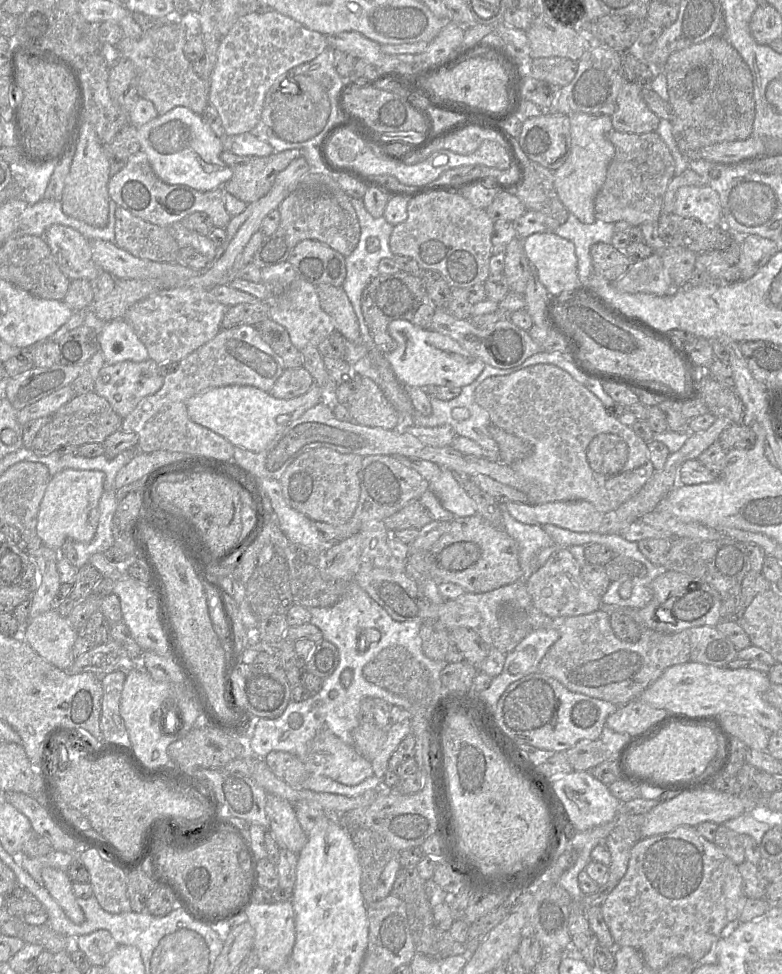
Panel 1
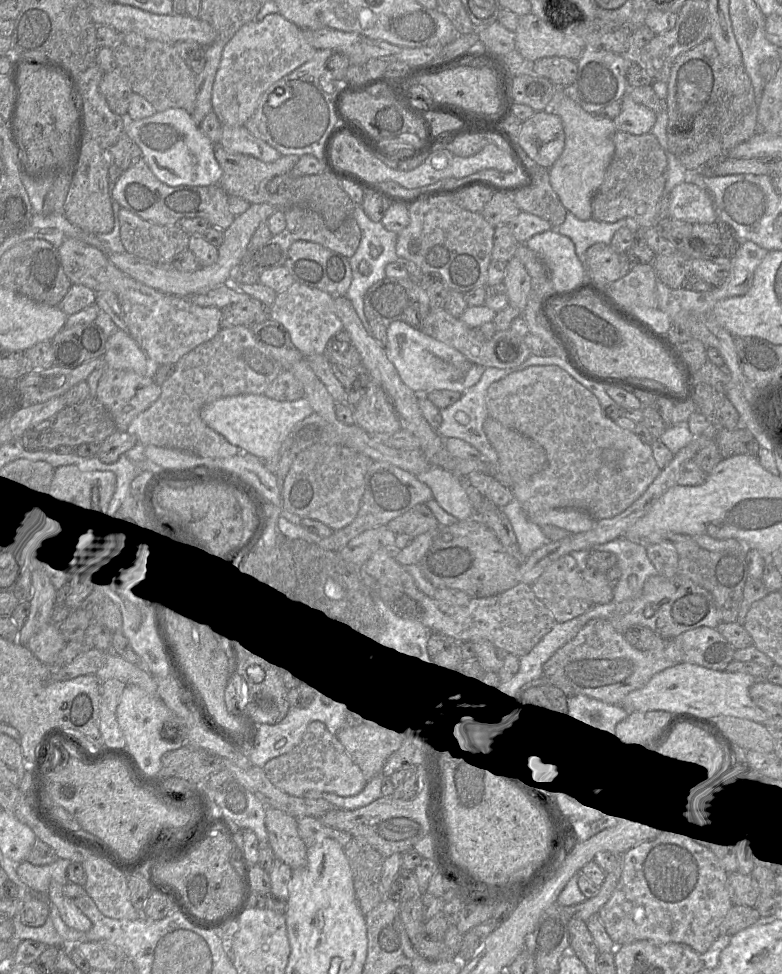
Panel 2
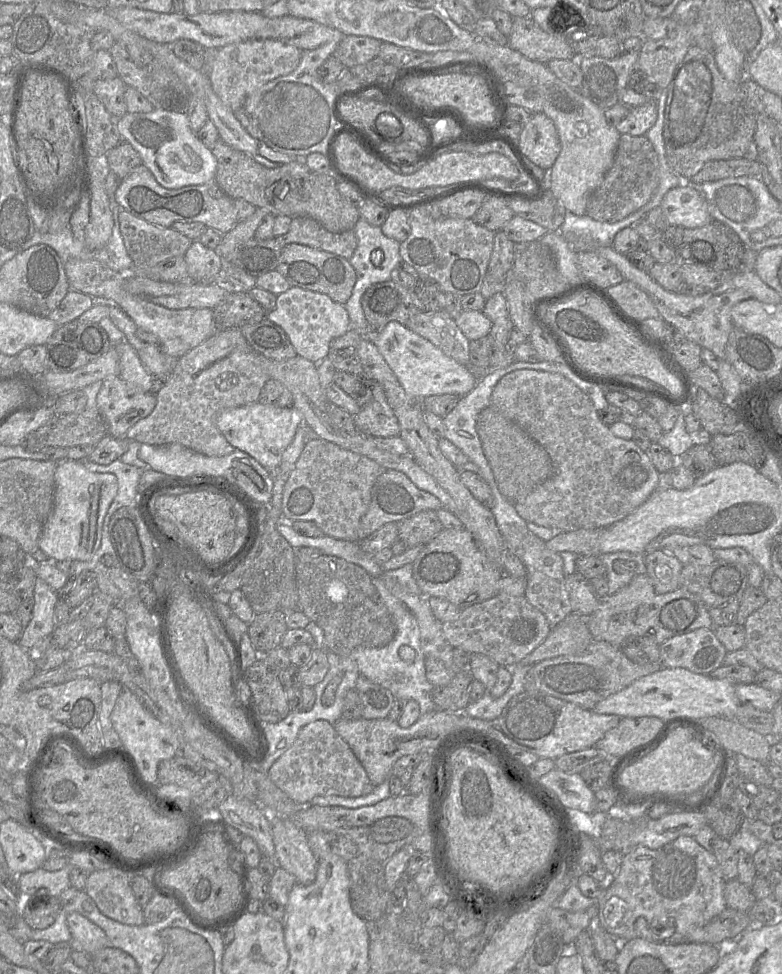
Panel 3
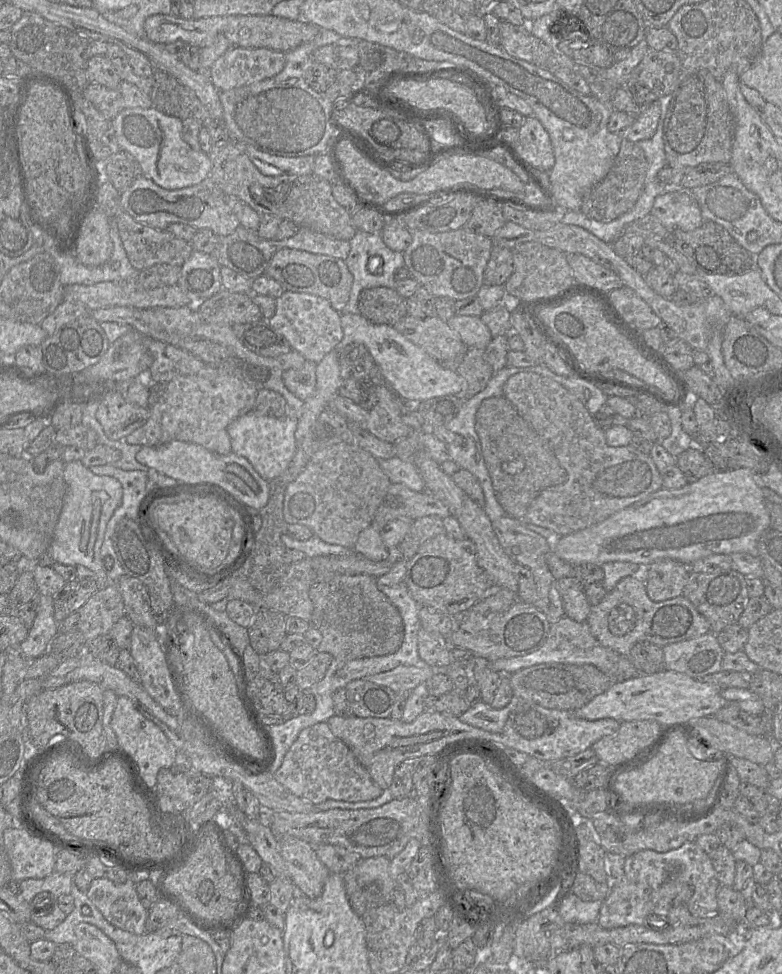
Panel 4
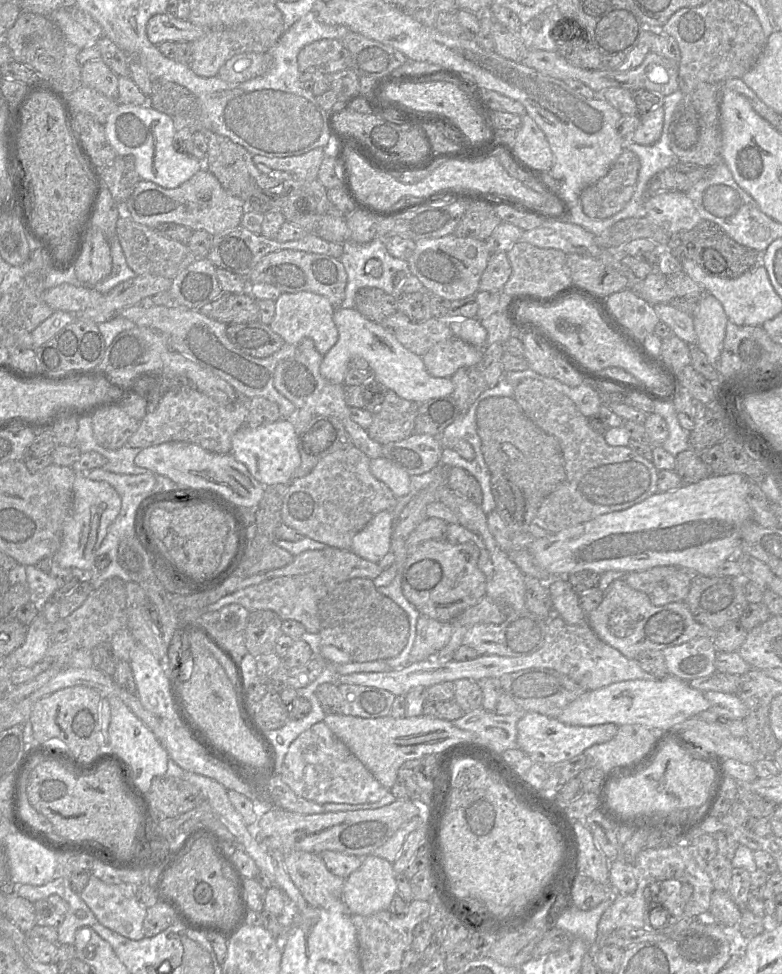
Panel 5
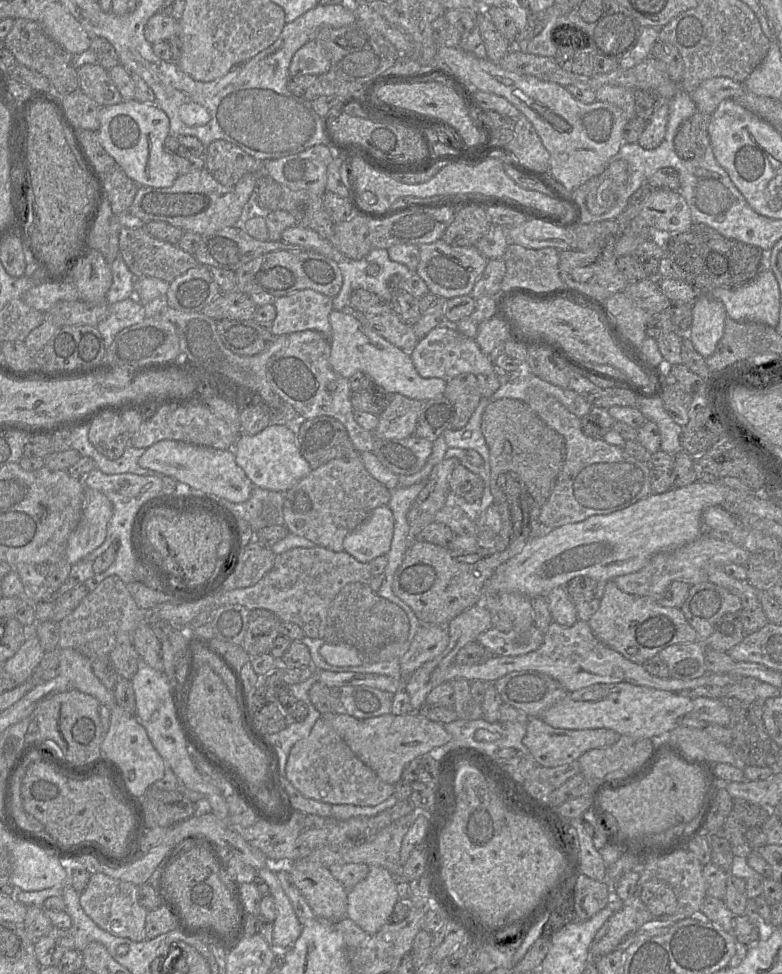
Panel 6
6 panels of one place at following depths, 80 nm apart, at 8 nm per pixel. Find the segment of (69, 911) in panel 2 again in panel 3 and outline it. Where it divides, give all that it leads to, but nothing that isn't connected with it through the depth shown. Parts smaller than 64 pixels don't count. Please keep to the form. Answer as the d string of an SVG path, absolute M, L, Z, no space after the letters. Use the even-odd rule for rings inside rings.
M77 912L67 915L67 925L72 935L73 949L81 949L86 954L111 946L105 932L95 923Z

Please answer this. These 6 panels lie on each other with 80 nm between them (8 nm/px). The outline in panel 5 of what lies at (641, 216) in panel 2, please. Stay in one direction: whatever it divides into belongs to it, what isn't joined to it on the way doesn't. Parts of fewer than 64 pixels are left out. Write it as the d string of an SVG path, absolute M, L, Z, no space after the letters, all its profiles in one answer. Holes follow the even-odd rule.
M624 148L609 172L581 192L584 213L602 220L621 211L635 192L639 170L638 156Z

